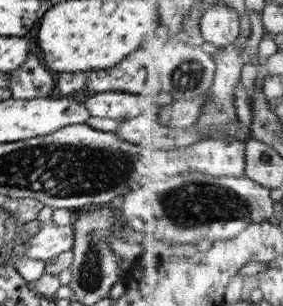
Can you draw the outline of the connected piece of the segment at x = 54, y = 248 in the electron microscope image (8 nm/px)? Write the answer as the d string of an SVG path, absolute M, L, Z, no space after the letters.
M42 207L37 217L40 221L38 232L31 236L23 257L46 261L62 251L71 249L73 235L70 226L54 226L52 224L52 209Z

